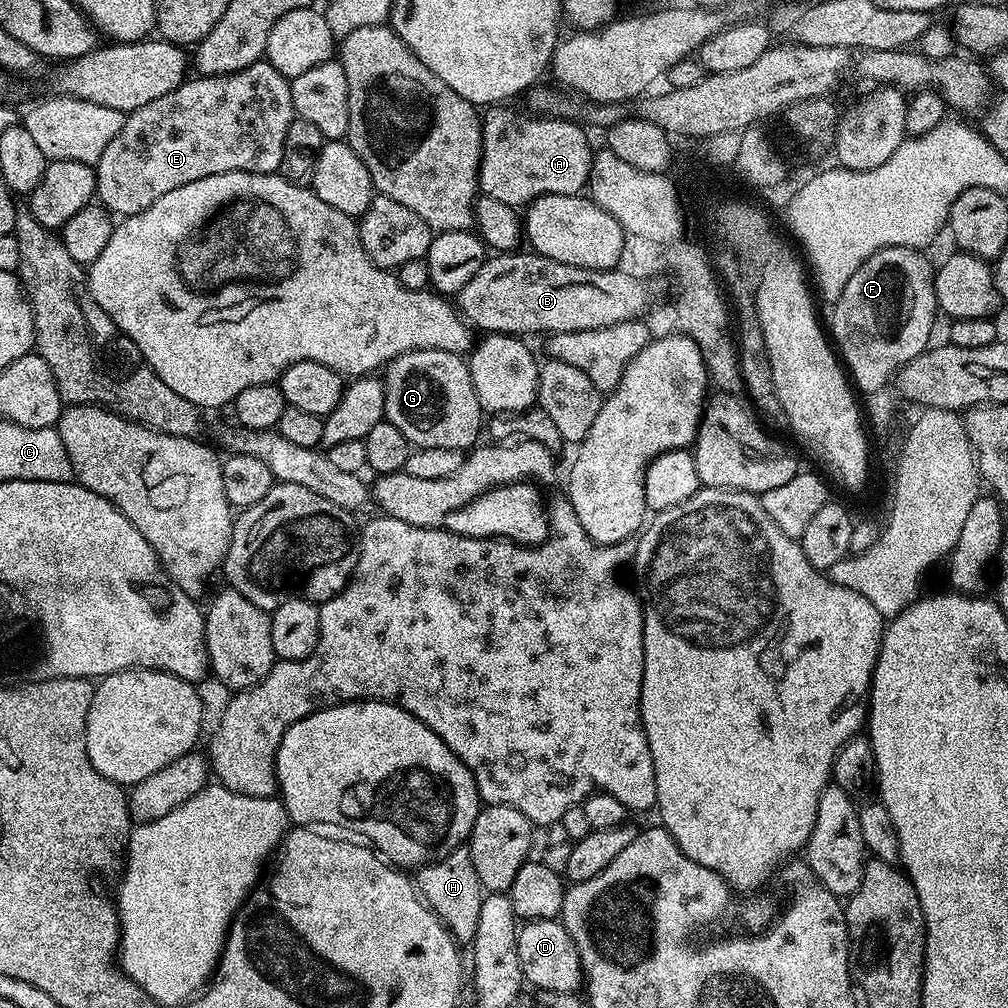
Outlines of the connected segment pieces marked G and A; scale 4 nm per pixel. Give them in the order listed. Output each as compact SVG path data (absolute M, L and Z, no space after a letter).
M410 350L388 361L382 379L387 423L398 426L409 444L468 450L481 439L482 409L463 355L446 350Z
M512 106L489 107L482 116L480 192L513 206L527 206L539 196L546 194L575 196L583 193L592 179L594 148L588 145L588 136L580 129L581 125L571 120L561 120L543 114L515 112L508 107Z

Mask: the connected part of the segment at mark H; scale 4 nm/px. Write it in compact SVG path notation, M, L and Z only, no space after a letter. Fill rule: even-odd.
M467 847L456 848L433 864L423 865L415 873L414 883L424 903L446 925L452 937L458 942L472 941L478 930L478 913L482 910L486 893L480 884L478 870L474 870L474 858L468 853Z

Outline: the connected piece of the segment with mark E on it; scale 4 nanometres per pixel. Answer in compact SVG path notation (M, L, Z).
M262 59L225 76L197 75L196 80L192 79L185 79L170 94L162 94L162 98L154 98L154 102L146 102L146 106L127 113L122 130L102 150L102 158L94 165L96 196L109 213L120 218L136 216L146 206L158 202L162 194L170 194L170 190L186 186L186 182L198 182L198 178L210 178L214 174L253 172L270 176L279 173L286 130L290 130L294 119L289 77L278 74L267 59Z

